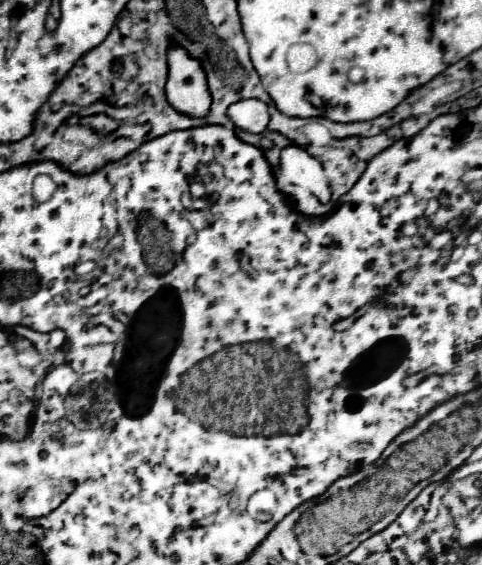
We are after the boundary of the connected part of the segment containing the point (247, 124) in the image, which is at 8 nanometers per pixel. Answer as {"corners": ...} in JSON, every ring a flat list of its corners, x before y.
{"corners":[[243,99,227,109,227,117,243,131,263,133,269,123,267,103,261,99]]}

